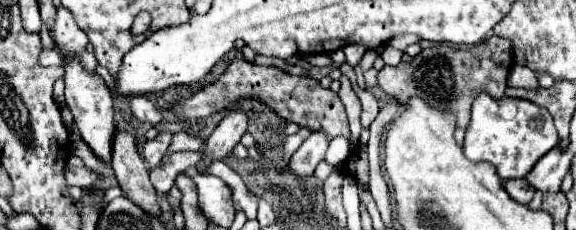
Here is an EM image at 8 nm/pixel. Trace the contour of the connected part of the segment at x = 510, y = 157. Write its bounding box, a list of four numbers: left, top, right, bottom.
[464,93,558,179]

